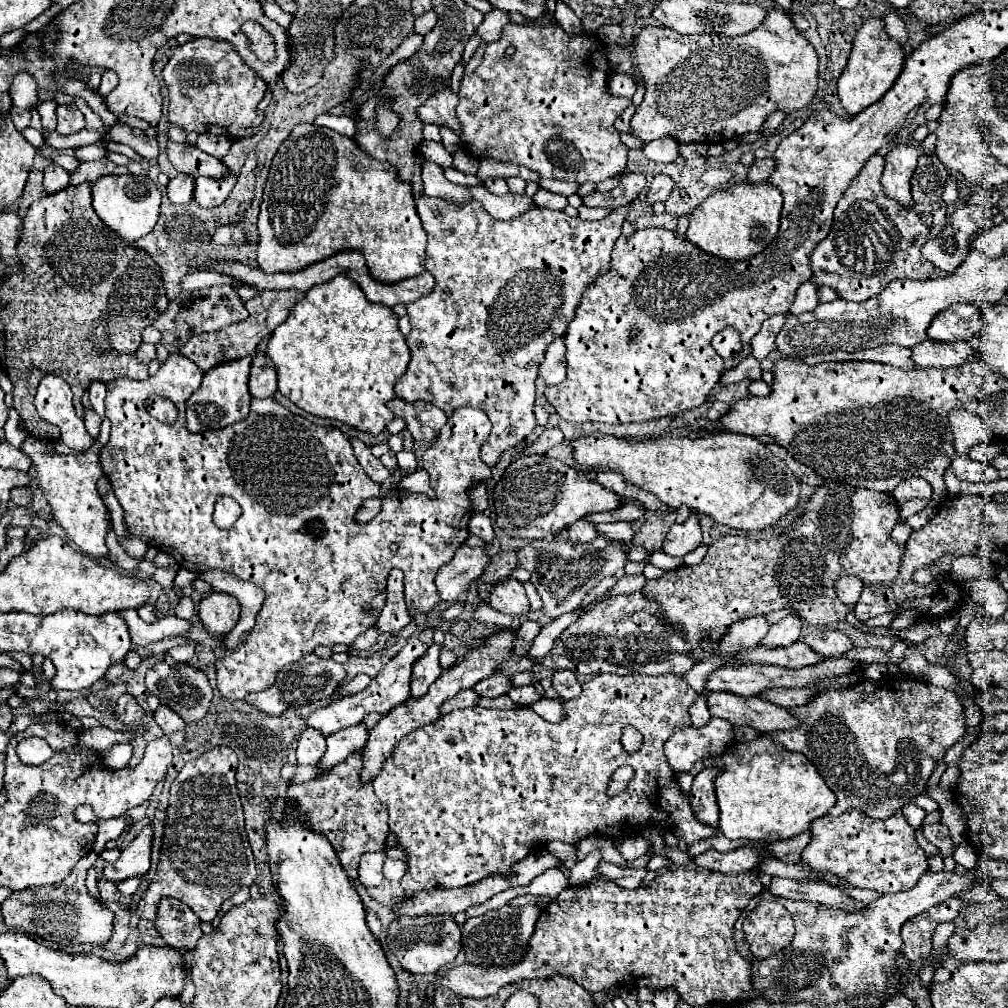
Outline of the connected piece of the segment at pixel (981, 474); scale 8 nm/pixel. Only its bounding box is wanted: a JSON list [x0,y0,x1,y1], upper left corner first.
[951,457,999,483]

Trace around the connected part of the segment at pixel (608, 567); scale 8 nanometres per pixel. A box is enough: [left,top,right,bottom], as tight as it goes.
[515,535,627,655]

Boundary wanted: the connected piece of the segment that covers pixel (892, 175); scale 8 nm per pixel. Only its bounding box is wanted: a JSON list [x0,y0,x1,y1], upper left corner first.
[881,139,935,207]

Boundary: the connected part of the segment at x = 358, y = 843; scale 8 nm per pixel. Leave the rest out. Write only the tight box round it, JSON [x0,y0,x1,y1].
[287,751,389,881]

